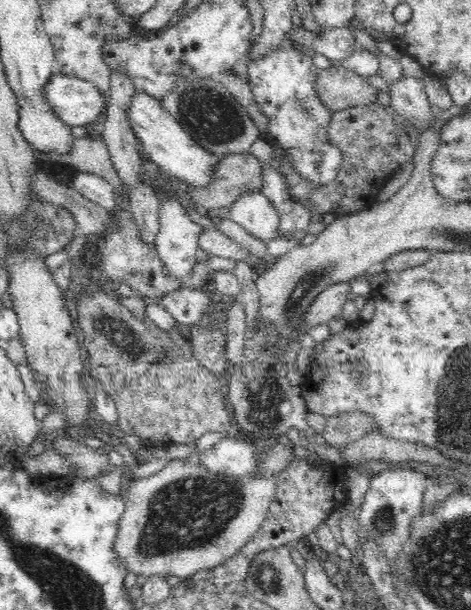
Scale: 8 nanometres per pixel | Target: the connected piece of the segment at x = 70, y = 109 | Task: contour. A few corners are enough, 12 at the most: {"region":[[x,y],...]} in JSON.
{"region":[[57,71],[44,86],[54,113],[73,126],[103,119],[108,102],[89,80]]}

